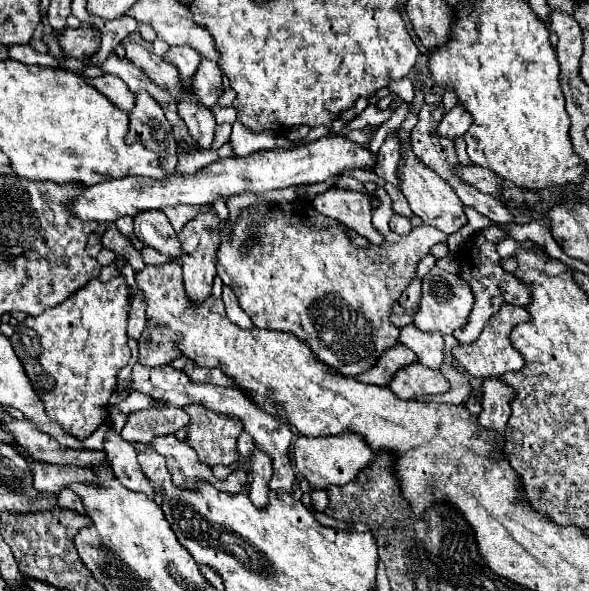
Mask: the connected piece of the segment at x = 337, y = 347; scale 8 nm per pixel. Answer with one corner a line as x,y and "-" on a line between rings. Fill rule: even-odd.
380,186
374,195
380,204
372,210
372,224
384,236
384,242
368,244
366,248
356,246
342,222
320,214
314,206
310,206
308,200
306,210
296,210
298,202
258,204
242,208
234,222
220,222
220,244
216,258
218,276
236,292
240,306
252,318
254,326
292,332
294,336
306,340
320,360
344,372
344,376
356,376
358,372
372,368
380,354
398,342
400,330
390,324
390,308
412,282
418,260
428,256
434,244
446,242
444,232
426,224
412,228
408,236
396,236
388,228
388,222
394,216
390,196

